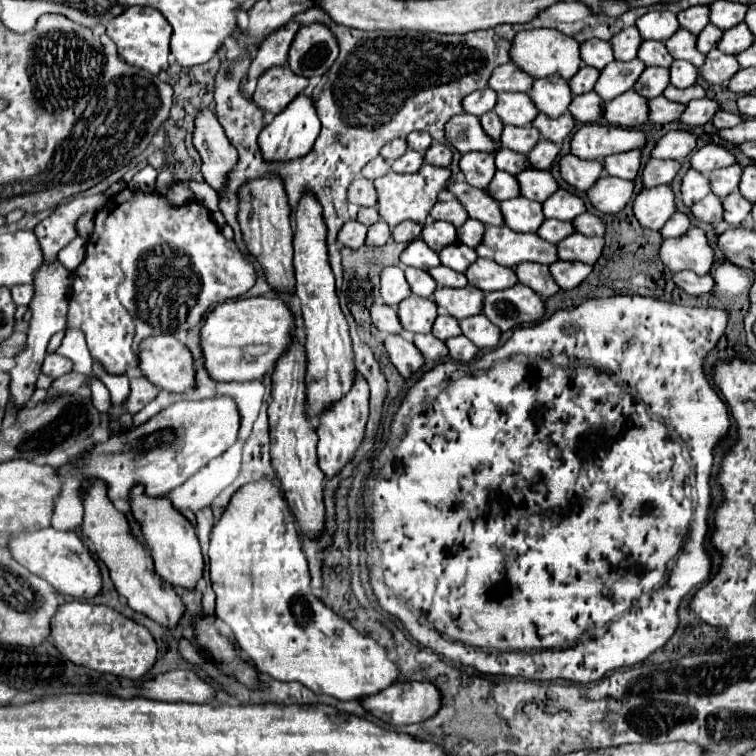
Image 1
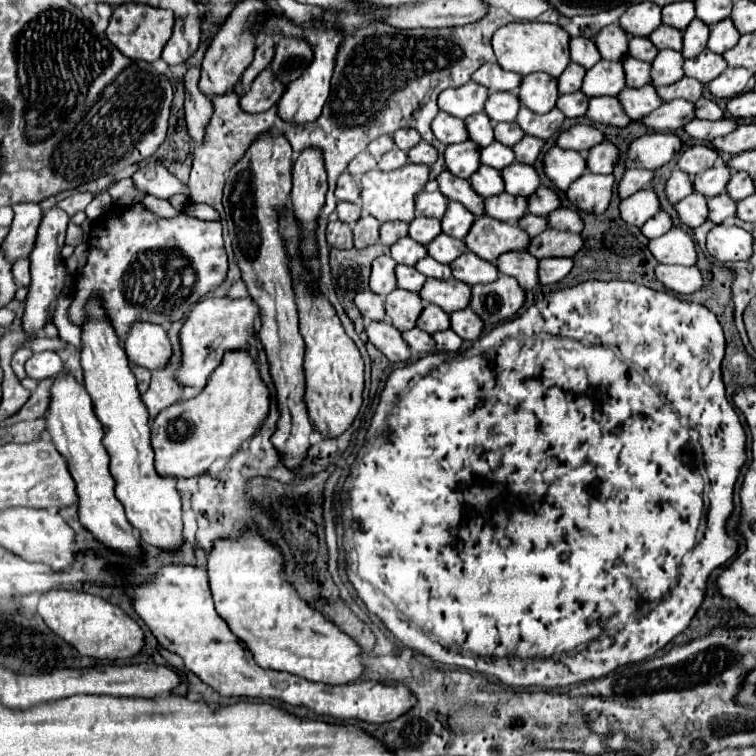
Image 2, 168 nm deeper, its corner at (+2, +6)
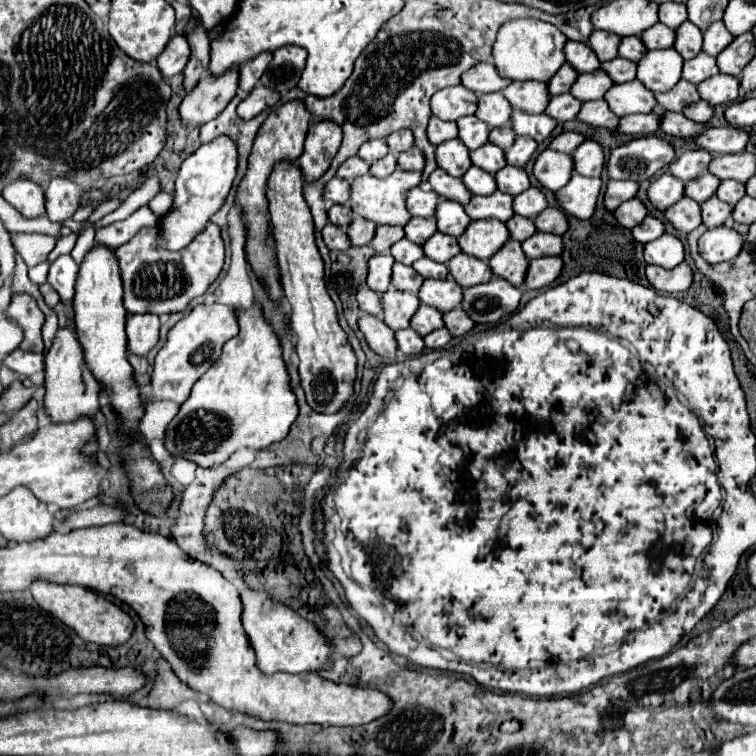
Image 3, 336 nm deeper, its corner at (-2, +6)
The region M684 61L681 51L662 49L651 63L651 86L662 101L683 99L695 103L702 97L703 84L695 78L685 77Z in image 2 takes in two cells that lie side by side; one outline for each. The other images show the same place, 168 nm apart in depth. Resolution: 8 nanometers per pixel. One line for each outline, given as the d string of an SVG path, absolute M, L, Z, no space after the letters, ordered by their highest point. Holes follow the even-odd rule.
M659 50L655 60L651 63L651 86L667 86L685 78L684 61L685 57L681 51Z
M685 77L674 84L655 87L655 90L662 97L662 101L683 99L695 103L702 97L703 84L695 78Z

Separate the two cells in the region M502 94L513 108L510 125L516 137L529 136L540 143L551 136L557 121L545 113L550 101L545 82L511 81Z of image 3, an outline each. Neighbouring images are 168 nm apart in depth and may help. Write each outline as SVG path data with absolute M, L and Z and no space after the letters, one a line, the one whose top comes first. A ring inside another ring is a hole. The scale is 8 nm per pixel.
M536 80L511 81L509 86L502 90L502 94L510 102L511 108L533 115L545 113L550 101L545 82Z
M513 109L510 125L516 137L529 136L529 138L540 143L551 136L550 134L555 129L557 121L550 118L546 113L533 115Z

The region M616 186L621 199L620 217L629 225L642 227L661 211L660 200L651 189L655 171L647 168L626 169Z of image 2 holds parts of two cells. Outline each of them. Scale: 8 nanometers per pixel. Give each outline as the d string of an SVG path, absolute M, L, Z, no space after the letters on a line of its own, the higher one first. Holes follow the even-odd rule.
M647 168L626 169L623 178L616 186L619 199L626 199L642 189L651 189L655 171Z
M642 189L629 198L621 199L620 217L629 225L642 227L661 211L660 200L652 189Z

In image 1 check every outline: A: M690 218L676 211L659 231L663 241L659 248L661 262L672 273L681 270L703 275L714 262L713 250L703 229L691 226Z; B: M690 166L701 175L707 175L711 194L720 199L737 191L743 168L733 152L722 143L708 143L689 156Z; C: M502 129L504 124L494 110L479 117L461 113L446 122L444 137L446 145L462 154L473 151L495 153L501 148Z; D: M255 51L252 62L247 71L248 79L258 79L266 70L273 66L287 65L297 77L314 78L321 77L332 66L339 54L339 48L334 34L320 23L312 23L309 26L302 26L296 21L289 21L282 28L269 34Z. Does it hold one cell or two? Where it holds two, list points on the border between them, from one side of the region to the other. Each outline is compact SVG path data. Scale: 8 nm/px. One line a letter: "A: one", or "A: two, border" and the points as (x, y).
A: two, border (691, 227), (676, 237), (663, 239)
B: two, border (736, 163), (714, 169), (706, 174)
C: two, border (479, 117), (479, 126), (483, 133), (499, 143)
D: two, border (300, 27), (291, 40), (285, 64)

